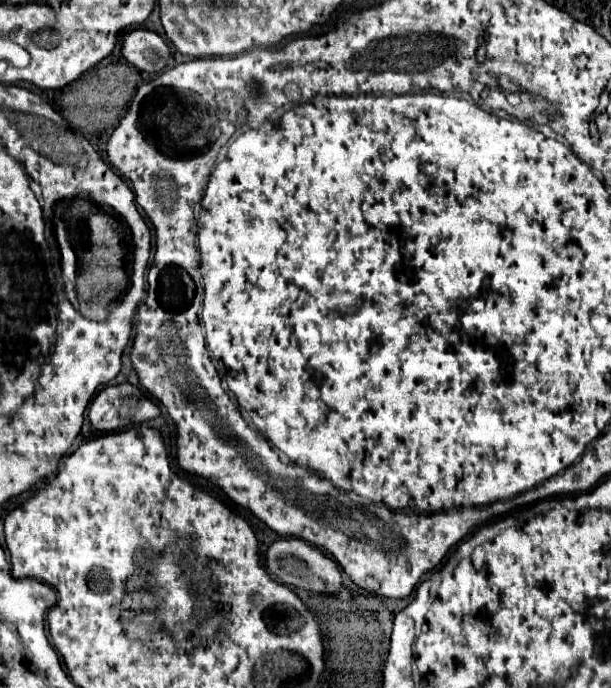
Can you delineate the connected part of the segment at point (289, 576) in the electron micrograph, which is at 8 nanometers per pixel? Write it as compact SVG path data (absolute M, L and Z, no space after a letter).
M297 538L273 542L267 550L267 568L273 578L277 578L279 582L283 582L287 586L305 588L305 590L319 592L319 594L335 594L335 592L343 590L341 568L329 556L325 556L319 548L315 548L303 540L297 540Z

